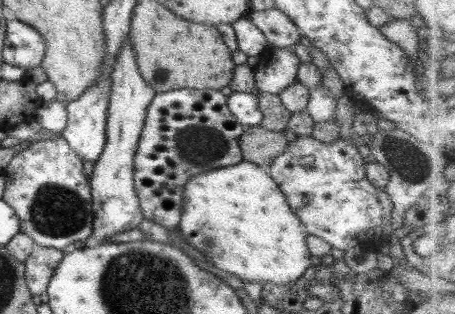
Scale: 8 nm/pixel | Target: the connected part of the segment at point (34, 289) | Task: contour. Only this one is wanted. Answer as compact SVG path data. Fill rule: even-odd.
M33 244L31 254L24 260L24 280L31 297L44 297L46 284L54 268L60 263L63 253L52 248Z

